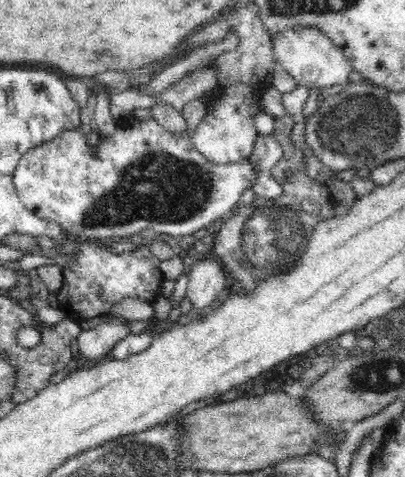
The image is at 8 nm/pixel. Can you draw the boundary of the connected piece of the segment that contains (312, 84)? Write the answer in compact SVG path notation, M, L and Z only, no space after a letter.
M295 27L282 33L273 41L275 60L290 76L294 77L298 85L308 90L322 89L334 85L342 85L353 79L355 73L343 51L330 38L318 29Z

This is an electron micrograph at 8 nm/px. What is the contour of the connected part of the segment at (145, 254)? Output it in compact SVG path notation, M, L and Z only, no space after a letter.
M77 240L80 246L73 259L62 267L63 285L57 292L58 309L66 317L89 325L102 319L107 309L118 304L122 298L141 298L151 304L156 300L163 284L162 271L147 243L138 249L116 253L97 241Z

